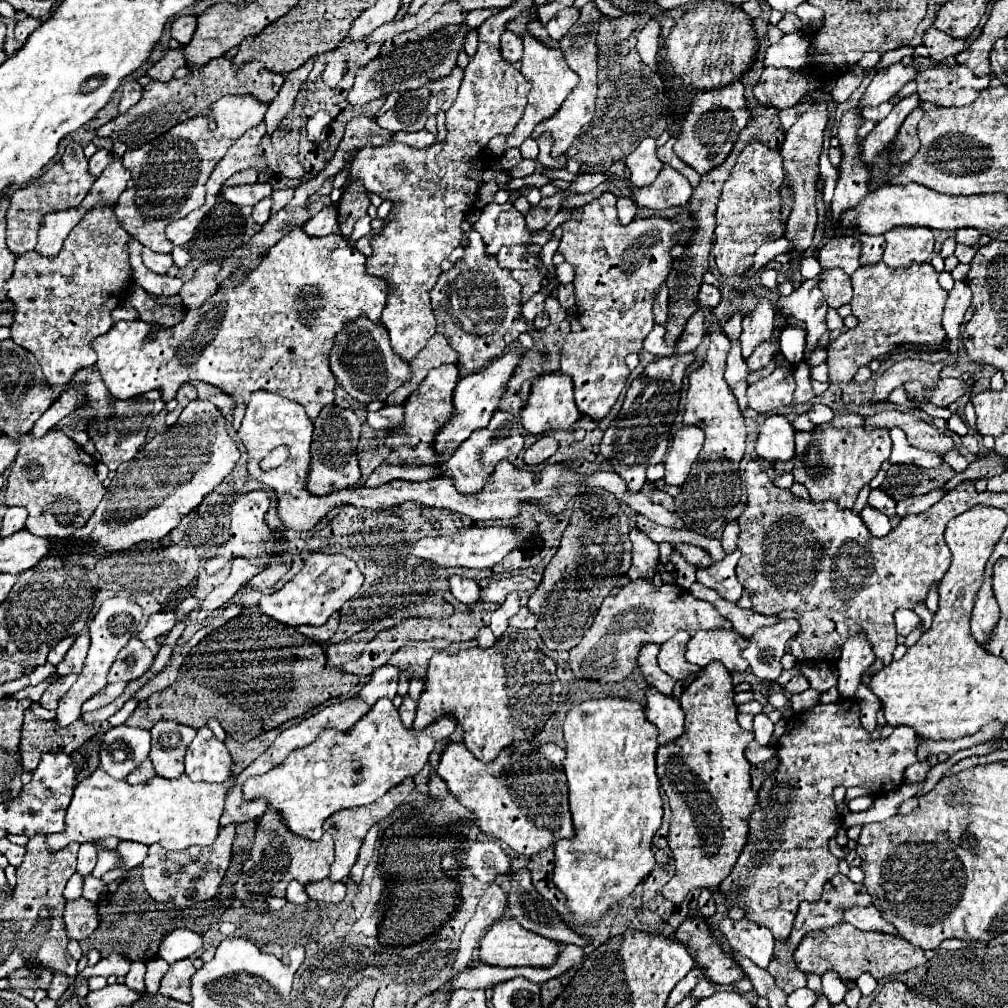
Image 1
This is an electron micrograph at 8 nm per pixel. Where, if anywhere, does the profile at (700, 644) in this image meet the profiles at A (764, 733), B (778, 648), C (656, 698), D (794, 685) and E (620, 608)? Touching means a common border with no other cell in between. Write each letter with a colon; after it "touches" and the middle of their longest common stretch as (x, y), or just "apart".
A: apart
B: touches (743, 653)
C: apart
D: apart
E: touches (711, 630)

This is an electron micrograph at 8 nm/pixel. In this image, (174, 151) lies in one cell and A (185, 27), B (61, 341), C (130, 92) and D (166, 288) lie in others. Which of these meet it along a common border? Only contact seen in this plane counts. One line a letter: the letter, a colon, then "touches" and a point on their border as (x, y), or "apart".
A: apart
B: touches (120, 221)
C: apart
D: touches (136, 240)

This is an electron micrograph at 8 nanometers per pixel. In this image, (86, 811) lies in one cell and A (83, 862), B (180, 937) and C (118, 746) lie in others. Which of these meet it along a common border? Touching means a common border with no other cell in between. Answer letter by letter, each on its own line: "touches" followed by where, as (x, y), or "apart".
A: touches (88, 842)
B: apart
C: touches (111, 774)

